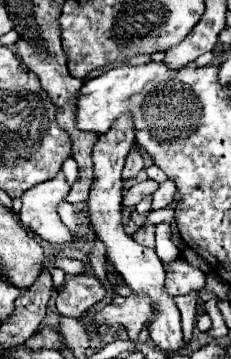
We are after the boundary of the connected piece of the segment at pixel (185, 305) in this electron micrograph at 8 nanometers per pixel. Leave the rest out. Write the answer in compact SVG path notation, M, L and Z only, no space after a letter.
M190 292L184 296L176 296L176 306L182 314L182 328L184 328L184 340L190 342L194 334L194 324L196 324L196 306L198 306L198 292Z

